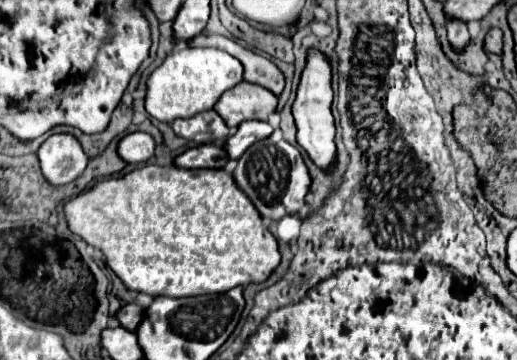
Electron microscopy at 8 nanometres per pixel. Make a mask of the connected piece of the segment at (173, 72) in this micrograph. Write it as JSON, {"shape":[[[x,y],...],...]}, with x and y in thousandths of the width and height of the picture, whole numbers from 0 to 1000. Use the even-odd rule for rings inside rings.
{"shape":[[[344,128],[282,222],[282,311],[309,339],[371,328],[406,306],[429,256],[468,228],[468,200],[468,178],[429,139]]]}

